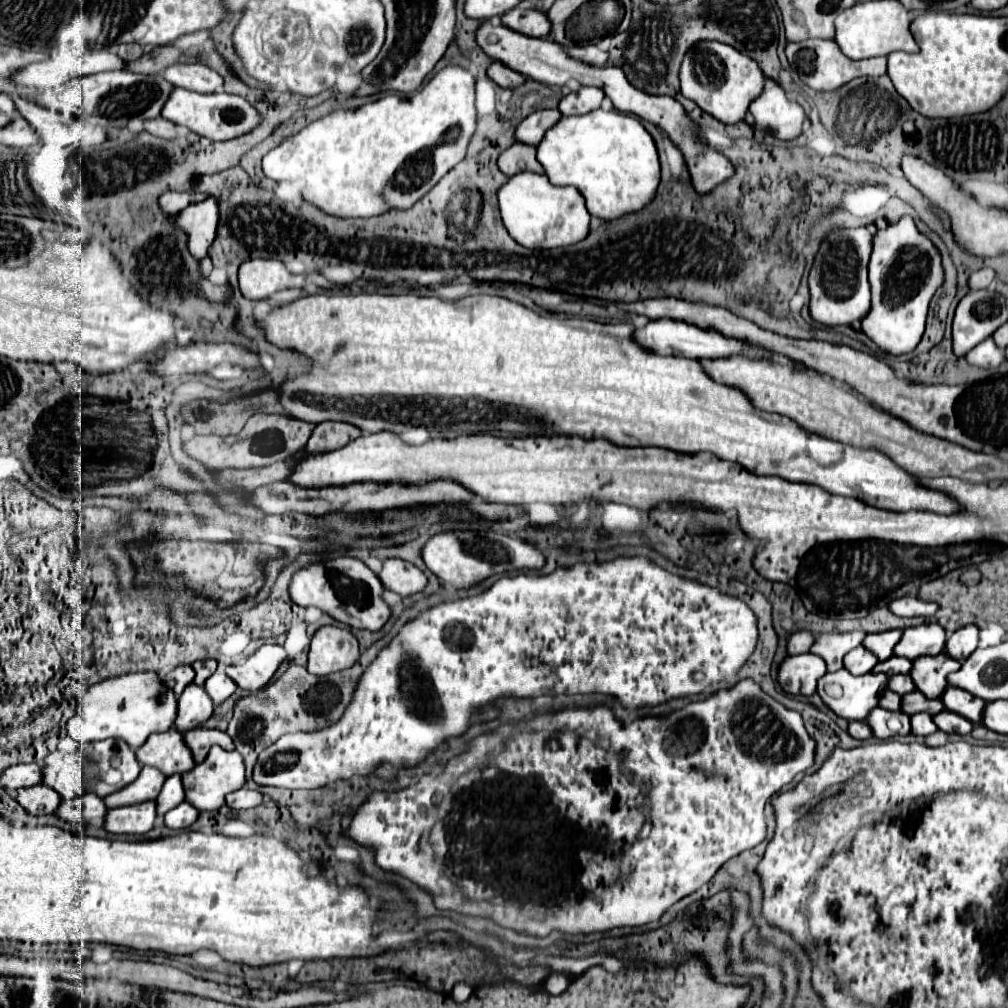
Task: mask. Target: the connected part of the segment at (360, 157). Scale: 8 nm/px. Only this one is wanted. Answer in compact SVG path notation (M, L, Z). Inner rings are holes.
M462 66L442 68L422 90L402 96L388 94L356 110L340 108L310 122L298 134L288 136L262 158L262 170L268 178L292 180L300 184L302 198L320 210L340 218L370 218L390 208L410 208L432 186L452 170L466 154L466 146L476 128L474 76Z

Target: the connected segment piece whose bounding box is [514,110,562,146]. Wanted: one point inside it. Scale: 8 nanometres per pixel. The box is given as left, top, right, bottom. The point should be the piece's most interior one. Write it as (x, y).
(529, 131)

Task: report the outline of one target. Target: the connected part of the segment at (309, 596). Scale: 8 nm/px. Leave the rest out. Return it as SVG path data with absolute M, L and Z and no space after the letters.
M338 556L316 560L292 574L290 598L300 606L316 606L336 620L350 624L352 628L378 630L390 616L390 608L380 598L382 584L376 574L358 558Z

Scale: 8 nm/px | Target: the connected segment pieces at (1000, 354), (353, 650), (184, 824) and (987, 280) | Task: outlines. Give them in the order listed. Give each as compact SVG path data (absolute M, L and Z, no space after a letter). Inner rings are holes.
M986 338L984 342L980 342L976 348L972 348L972 350L966 354L966 360L968 360L968 364L972 364L972 366L996 368L996 366L1000 366L1006 358L1004 358L1004 350L1000 350L992 338Z
M322 626L314 632L308 652L308 672L330 674L352 666L358 660L358 640L350 630Z
M182 802L180 806L176 806L174 810L170 810L170 812L164 816L166 826L168 826L168 828L174 828L174 830L188 828L196 818L198 818L198 810L192 808L192 804L188 804L188 802Z
M982 268L982 270L974 272L974 274L970 276L970 280L968 280L968 284L970 284L970 290L980 290L980 288L988 288L988 286L992 284L994 276L996 276L996 272L994 272L992 268Z

